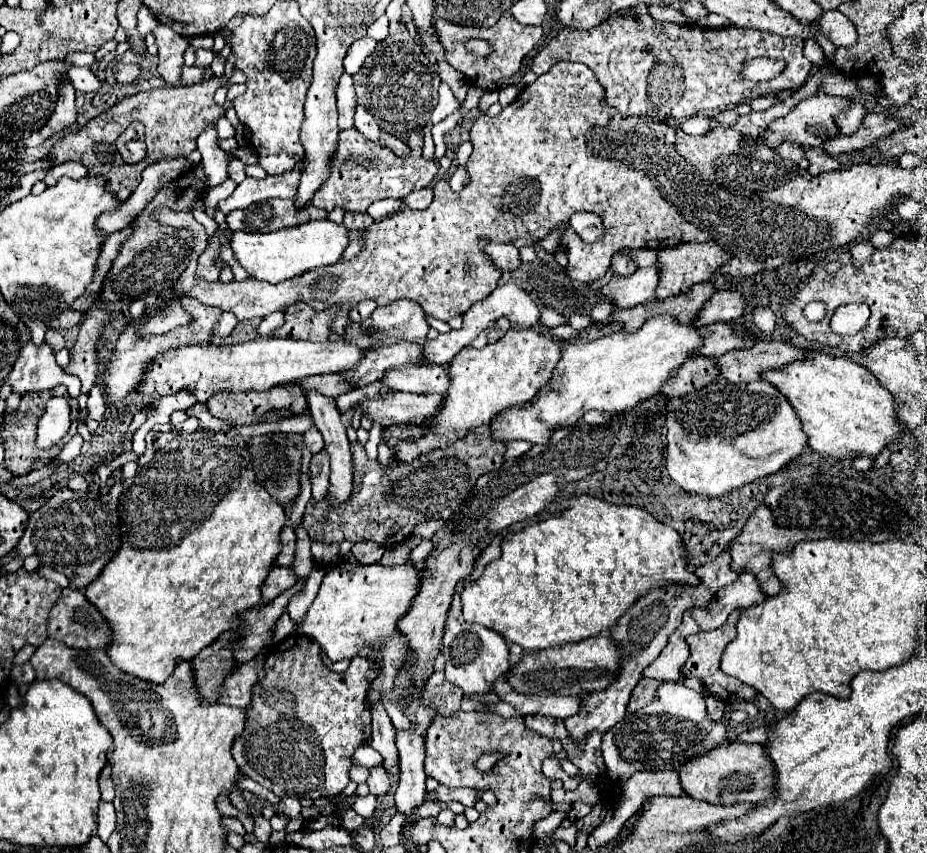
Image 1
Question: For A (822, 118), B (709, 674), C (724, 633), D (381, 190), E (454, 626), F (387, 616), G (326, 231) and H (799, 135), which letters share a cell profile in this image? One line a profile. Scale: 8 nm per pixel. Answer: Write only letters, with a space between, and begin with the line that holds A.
A H
B C
D
E
F
G

